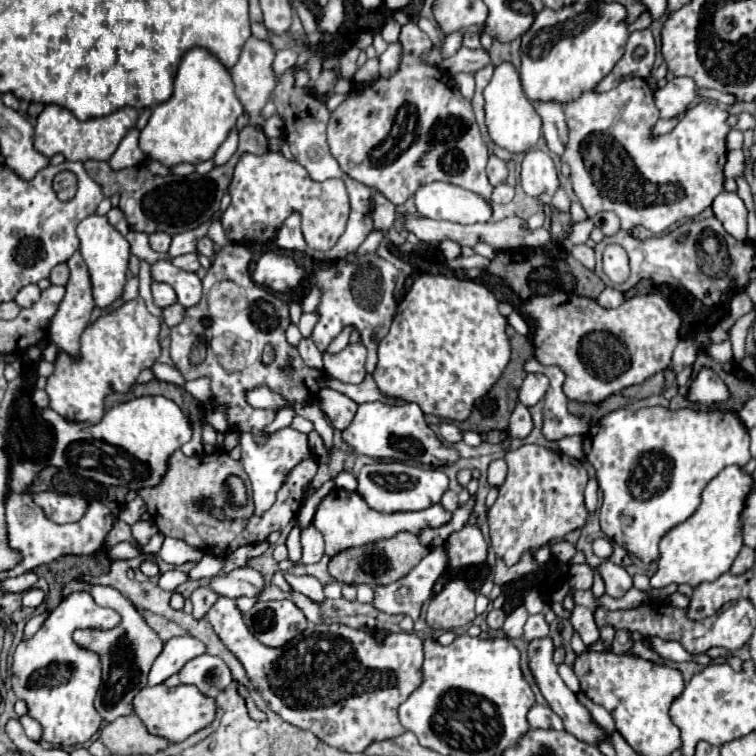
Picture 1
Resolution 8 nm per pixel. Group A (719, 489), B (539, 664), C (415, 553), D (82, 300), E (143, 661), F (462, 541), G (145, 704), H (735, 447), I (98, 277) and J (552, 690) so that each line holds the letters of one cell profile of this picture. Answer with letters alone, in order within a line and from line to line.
A
B J
C
D
E
F
G
H
I

